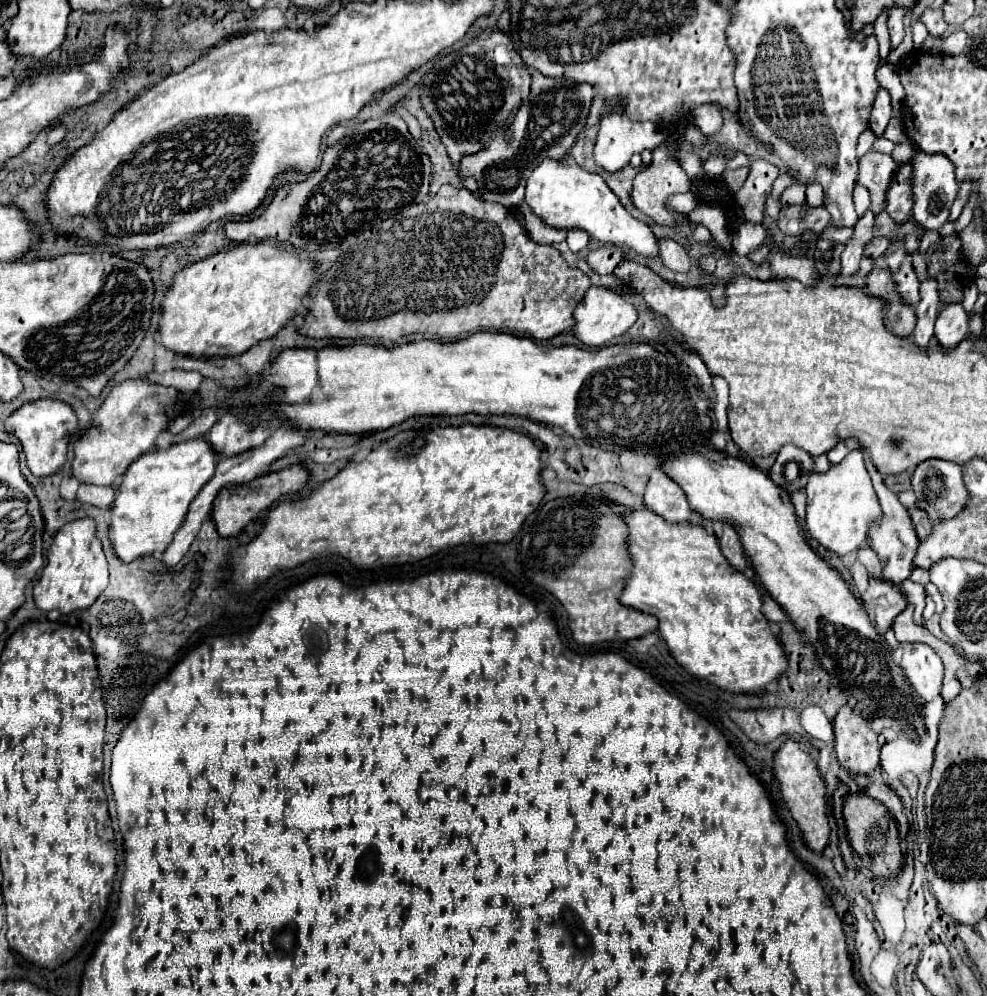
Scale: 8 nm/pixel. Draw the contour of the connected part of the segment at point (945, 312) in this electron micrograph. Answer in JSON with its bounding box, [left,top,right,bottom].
[935,302,969,348]

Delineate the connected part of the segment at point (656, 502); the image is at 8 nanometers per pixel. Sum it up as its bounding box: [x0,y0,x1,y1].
[645,468,691,524]

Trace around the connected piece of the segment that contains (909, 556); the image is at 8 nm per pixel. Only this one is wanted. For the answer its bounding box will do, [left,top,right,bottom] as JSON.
[864,452,919,582]

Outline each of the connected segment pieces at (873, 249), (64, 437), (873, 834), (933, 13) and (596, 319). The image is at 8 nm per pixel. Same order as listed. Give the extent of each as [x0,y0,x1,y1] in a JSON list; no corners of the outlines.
[[863,237,888,258],[5,398,79,476],[843,794,903,878],[921,10,949,36],[573,286,637,346]]

